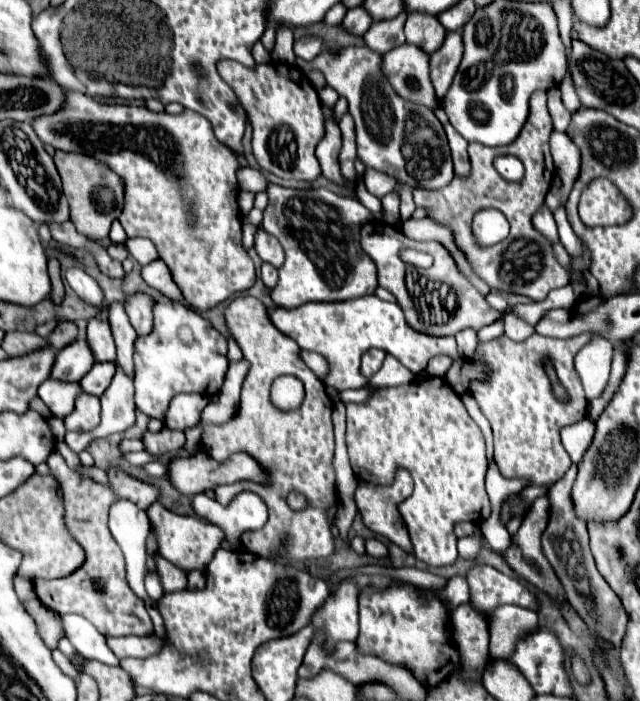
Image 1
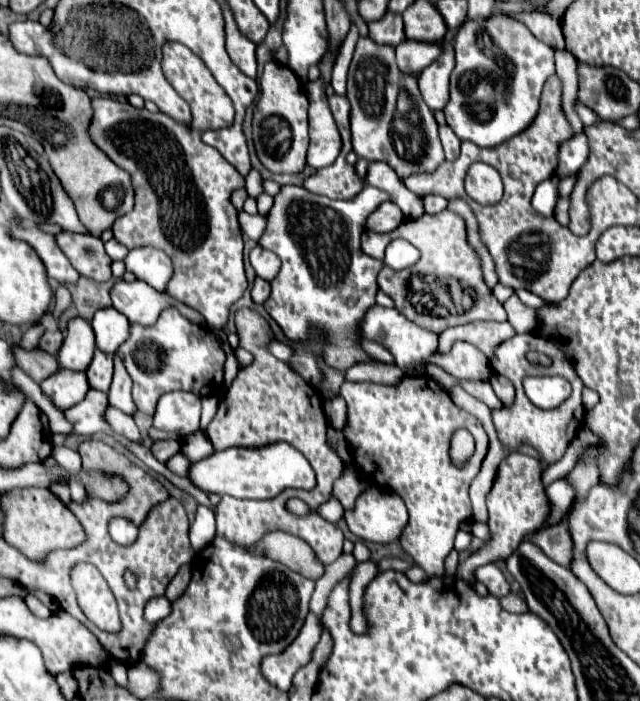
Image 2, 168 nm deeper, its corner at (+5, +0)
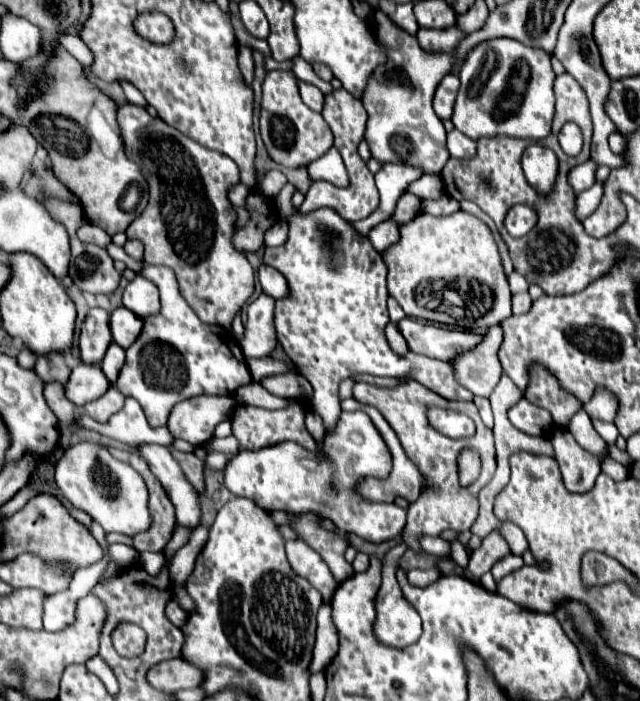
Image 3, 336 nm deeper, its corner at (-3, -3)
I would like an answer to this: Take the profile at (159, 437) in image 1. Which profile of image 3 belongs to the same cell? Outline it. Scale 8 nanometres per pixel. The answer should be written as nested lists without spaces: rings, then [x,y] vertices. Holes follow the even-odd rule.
[[[171,449],[173,459],[181,465],[185,477],[189,479],[189,483],[197,489],[203,491],[203,461],[199,457],[195,457],[193,453],[181,453],[177,449]]]

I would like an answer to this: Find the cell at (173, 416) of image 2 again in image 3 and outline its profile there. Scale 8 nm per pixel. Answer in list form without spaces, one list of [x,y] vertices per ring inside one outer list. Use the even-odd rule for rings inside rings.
[[[200,395],[185,399],[171,409],[167,429],[173,437],[203,445],[213,437],[217,423],[231,417],[235,399],[229,395]]]

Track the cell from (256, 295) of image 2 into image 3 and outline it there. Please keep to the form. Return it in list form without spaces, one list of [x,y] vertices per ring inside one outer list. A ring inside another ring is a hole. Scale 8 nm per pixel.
[[[261,293],[251,305],[249,305],[249,321],[245,325],[245,337],[241,341],[243,355],[249,357],[267,357],[275,343],[275,327],[273,327],[273,309],[275,299]]]

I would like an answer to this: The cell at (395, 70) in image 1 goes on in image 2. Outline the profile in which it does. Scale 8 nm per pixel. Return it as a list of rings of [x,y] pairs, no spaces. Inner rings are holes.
[[[405,40],[397,46],[397,66],[403,72],[419,74],[423,68],[435,62],[441,52],[443,52],[443,42]]]

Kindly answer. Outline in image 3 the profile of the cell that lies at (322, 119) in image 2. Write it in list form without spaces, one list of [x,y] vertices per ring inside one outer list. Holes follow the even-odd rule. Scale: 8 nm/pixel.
[[[331,147],[323,157],[319,157],[317,161],[309,163],[307,167],[309,171],[309,177],[313,181],[319,181],[319,179],[325,179],[337,187],[347,187],[349,185],[349,179],[347,179],[347,171],[345,171],[345,165],[343,165],[343,159],[339,155],[339,151],[335,147]]]

